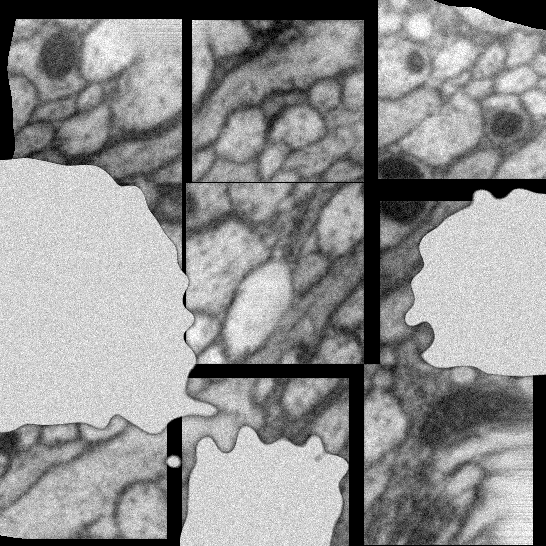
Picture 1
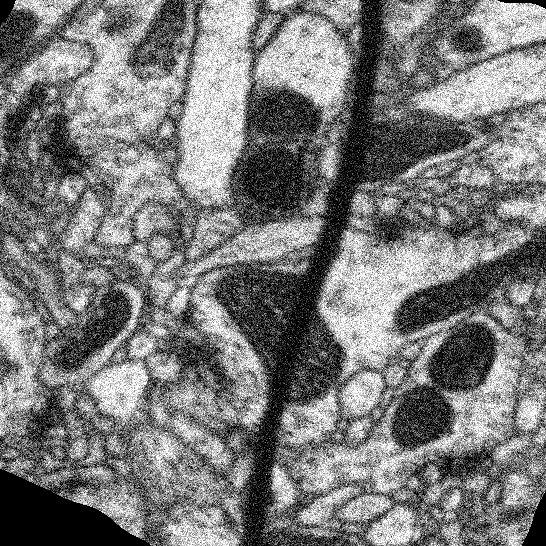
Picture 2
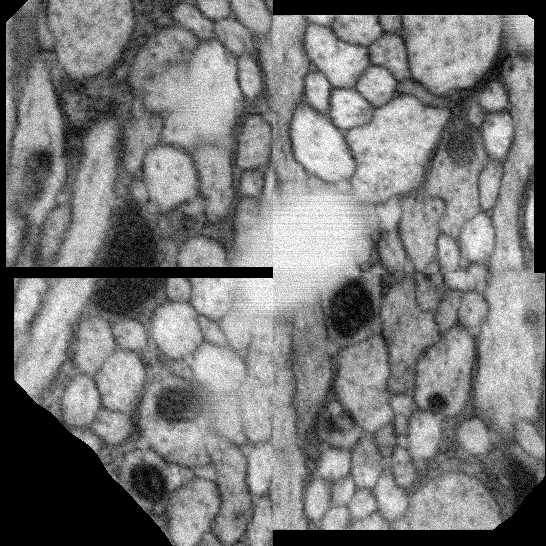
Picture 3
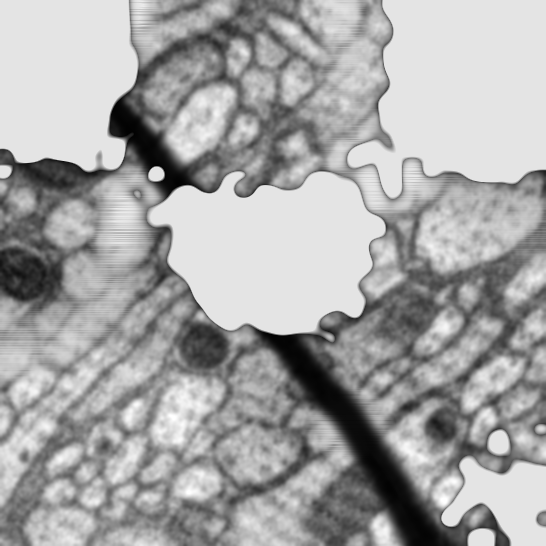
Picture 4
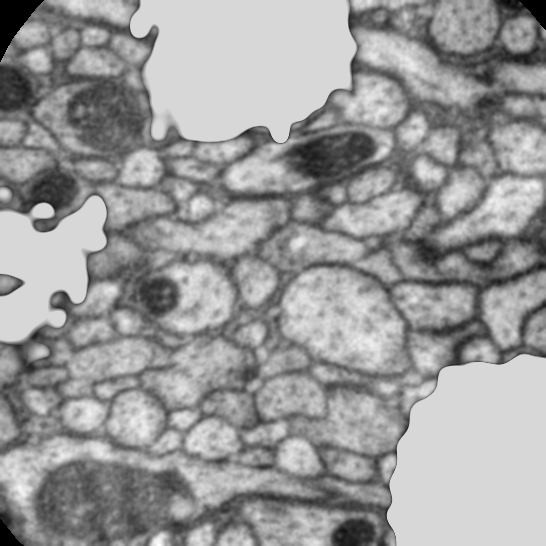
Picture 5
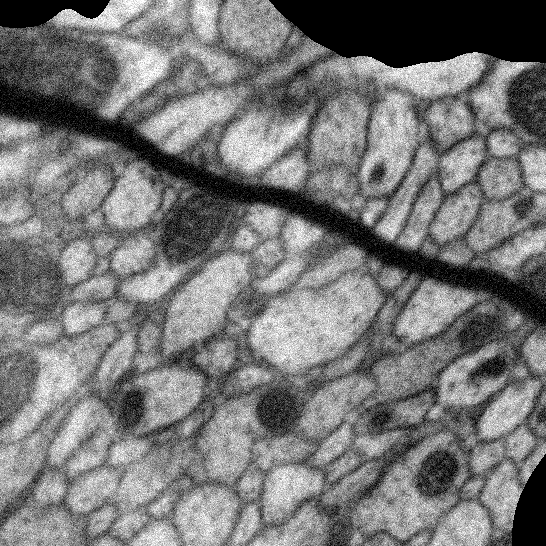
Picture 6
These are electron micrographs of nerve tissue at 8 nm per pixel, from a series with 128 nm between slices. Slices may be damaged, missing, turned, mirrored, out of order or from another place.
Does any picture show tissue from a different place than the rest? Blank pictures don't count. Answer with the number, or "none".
2

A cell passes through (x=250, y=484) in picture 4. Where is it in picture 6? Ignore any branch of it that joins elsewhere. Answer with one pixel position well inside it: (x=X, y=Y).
(x=209, y=514)

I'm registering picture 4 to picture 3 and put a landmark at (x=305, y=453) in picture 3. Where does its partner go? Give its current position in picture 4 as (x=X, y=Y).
(x=74, y=418)

